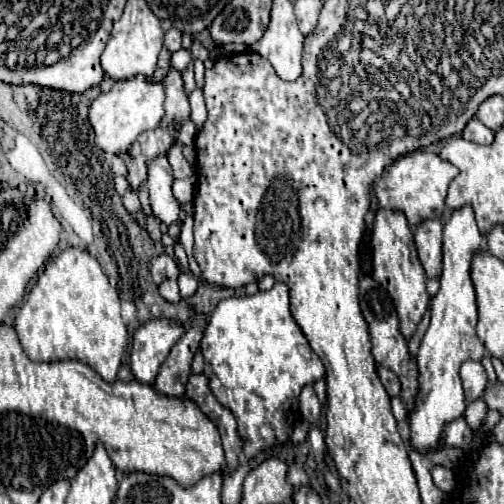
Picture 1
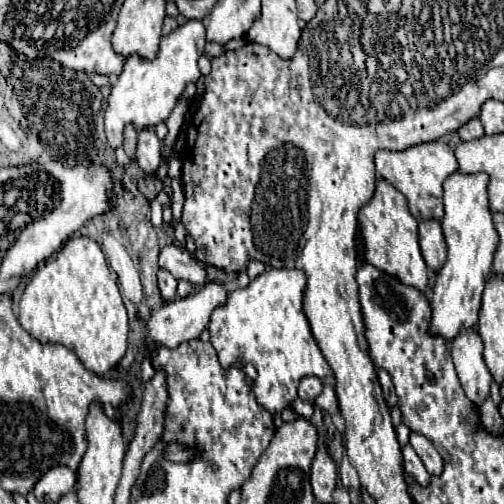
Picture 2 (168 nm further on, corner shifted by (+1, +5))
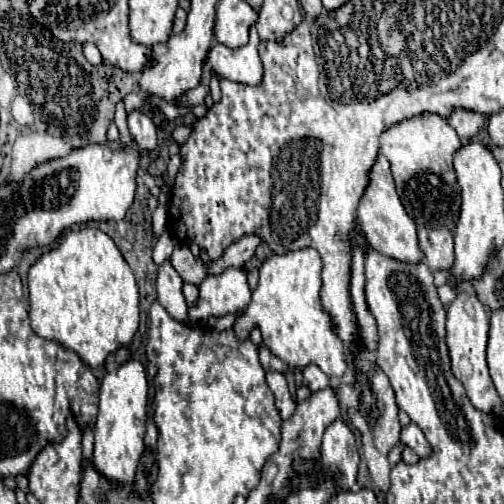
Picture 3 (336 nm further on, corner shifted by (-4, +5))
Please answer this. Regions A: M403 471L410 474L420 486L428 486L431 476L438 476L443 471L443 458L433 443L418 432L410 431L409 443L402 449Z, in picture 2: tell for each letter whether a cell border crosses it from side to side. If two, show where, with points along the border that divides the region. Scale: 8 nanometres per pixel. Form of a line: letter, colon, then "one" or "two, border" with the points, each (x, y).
A: two, border (409, 443), (424, 467), (432, 474)

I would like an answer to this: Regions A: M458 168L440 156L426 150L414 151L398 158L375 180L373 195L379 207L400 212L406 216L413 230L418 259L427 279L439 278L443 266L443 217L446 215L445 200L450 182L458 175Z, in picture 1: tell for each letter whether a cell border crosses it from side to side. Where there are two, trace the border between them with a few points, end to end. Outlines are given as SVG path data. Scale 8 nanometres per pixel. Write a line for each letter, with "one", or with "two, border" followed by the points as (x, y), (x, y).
A: two, border (441, 220), (426, 218), (412, 229)

